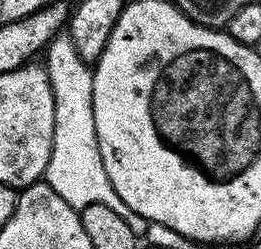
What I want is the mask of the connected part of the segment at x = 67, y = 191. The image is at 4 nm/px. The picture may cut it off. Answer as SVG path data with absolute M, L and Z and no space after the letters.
M69 33L56 35L44 51L44 65L50 83L52 96L56 100L56 128L52 156L46 165L44 181L53 188L69 206L81 207L82 162L100 163L100 148L96 140L96 116L92 108L92 84L94 72L91 63L80 60Z

